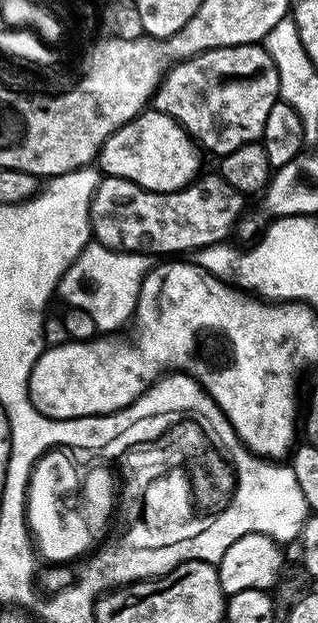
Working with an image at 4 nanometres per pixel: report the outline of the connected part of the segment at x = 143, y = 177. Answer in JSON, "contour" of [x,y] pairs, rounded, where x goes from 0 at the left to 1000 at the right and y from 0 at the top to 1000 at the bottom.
{"contour":[[[484,173],[440,175],[434,186],[418,193],[396,196],[381,205],[368,205],[368,212],[355,212],[330,231],[311,241],[305,266],[333,284],[377,286],[381,289],[406,289],[418,295],[431,295],[459,305],[481,308],[544,308],[601,297],[616,286],[629,284],[632,273],[626,265],[635,263],[642,249],[632,246],[632,236],[569,197],[544,193],[519,180]]]}

